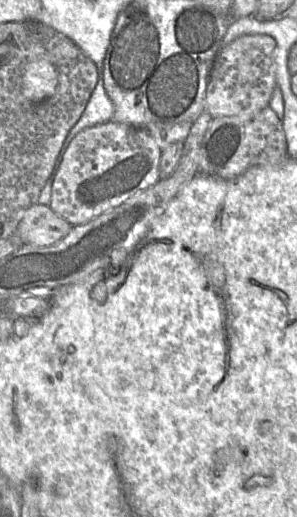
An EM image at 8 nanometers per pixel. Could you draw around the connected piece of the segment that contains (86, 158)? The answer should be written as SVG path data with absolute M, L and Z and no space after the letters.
M110 120L86 128L72 139L64 154L49 207L73 226L84 224L158 182L161 155L145 127Z

